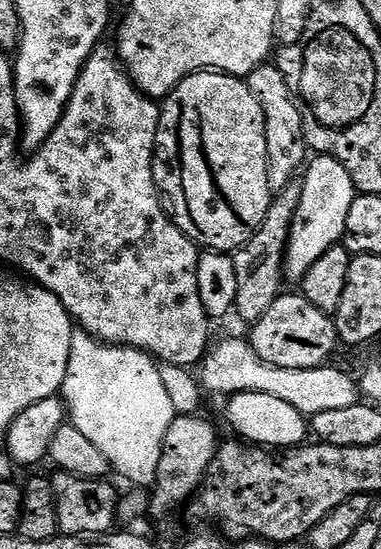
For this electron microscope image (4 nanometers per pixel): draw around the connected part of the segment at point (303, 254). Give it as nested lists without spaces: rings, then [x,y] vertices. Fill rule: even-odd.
[[[316,156],[307,163],[302,174],[304,187],[298,212],[294,212],[294,224],[290,224],[288,243],[284,249],[284,276],[289,283],[299,284],[310,272],[310,267],[330,248],[341,245],[346,232],[346,215],[350,204],[358,197],[356,185],[350,180],[350,172],[327,156]]]

